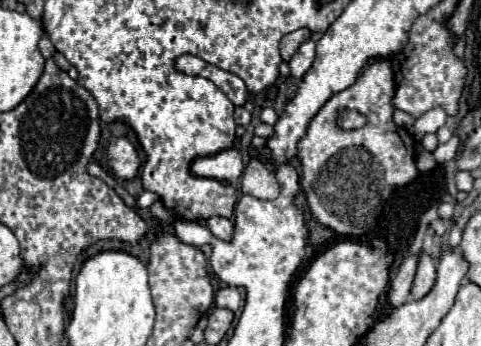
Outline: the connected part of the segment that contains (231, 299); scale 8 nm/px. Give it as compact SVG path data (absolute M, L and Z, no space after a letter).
M221 288L215 296L215 304L219 308L229 308L235 312L241 306L241 294L237 288Z

